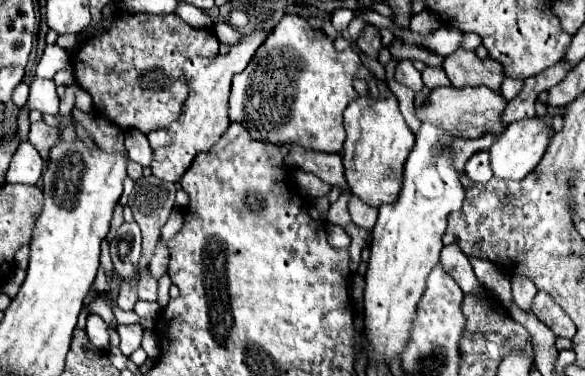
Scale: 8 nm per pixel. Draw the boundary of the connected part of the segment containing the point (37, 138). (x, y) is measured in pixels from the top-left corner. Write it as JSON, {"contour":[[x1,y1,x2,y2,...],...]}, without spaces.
{"contour":[[43,120,31,124,31,132,29,132,29,142,39,150,39,154,43,156,43,160,47,160,49,150,59,142,59,130,47,126]]}

